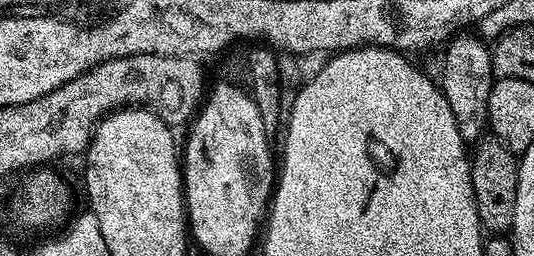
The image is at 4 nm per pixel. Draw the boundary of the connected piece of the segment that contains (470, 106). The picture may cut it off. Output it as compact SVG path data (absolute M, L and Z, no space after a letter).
M461 34L452 35L446 41L443 77L438 77L437 83L445 94L445 102L449 102L449 110L453 110L453 118L457 118L457 130L461 130L461 138L464 142L475 142L484 135L488 127L487 111L493 83L491 48L478 35L459 35Z

